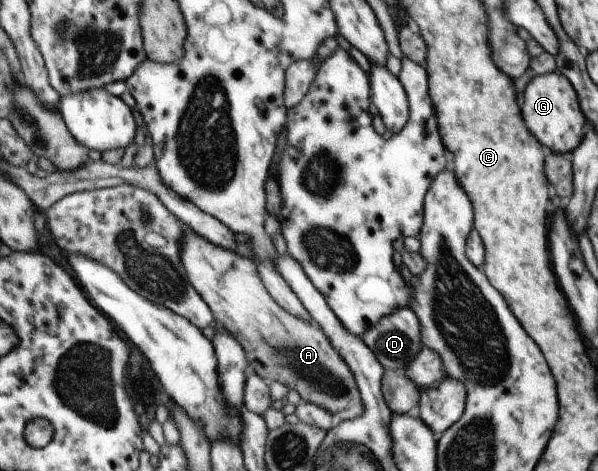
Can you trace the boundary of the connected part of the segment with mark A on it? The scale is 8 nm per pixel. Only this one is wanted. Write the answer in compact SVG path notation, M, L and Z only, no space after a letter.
M187 227L186 234L181 238L181 256L182 266L185 268L192 288L198 290L198 296L206 300L210 308L214 308L216 328L218 330L226 328L241 344L249 364L249 371L258 374L266 381L280 381L297 392L304 400L319 405L331 415L337 414L338 420L353 419L365 411L354 373L345 363L344 358L332 347L322 328L313 321L302 321L284 312L268 296L258 277L254 260L242 257L241 253L234 253L233 250L210 244Z

